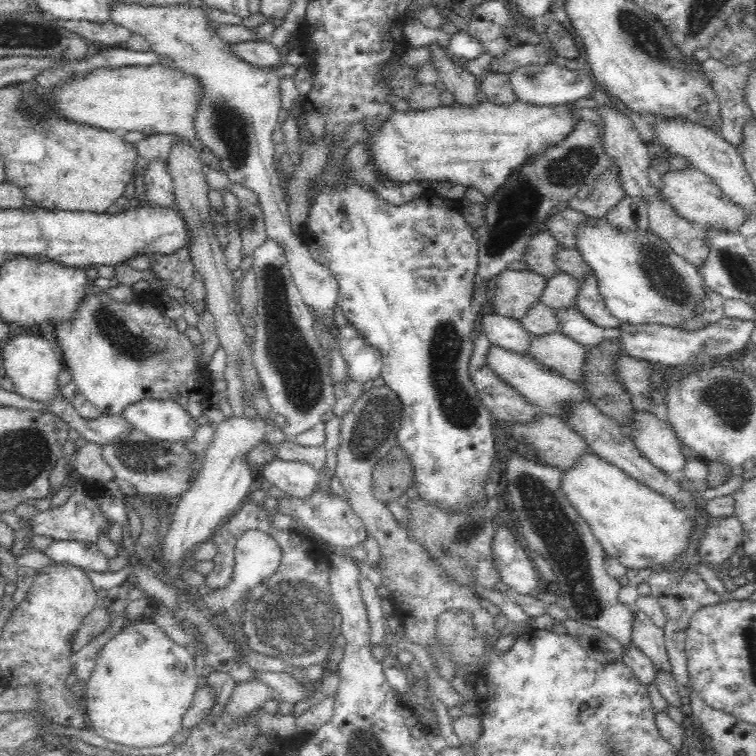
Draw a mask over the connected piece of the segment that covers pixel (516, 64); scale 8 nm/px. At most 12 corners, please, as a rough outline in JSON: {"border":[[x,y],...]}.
{"border":[[523,42],[492,58],[492,70],[509,75],[528,64],[550,63],[550,47]]}

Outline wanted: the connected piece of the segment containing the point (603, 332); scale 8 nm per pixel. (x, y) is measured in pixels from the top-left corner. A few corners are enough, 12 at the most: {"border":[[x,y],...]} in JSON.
{"border":[[576,308],[556,312],[560,332],[587,348],[622,336]]}

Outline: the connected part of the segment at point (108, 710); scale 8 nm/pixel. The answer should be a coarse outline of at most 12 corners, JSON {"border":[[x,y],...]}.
{"border":[[156,623],[104,644],[88,728],[128,748],[183,730],[195,658]]}

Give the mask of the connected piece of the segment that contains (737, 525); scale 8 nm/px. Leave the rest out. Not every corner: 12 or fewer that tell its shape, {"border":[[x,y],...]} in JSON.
{"border":[[736,515],[710,517],[699,552],[719,565],[740,551]]}

